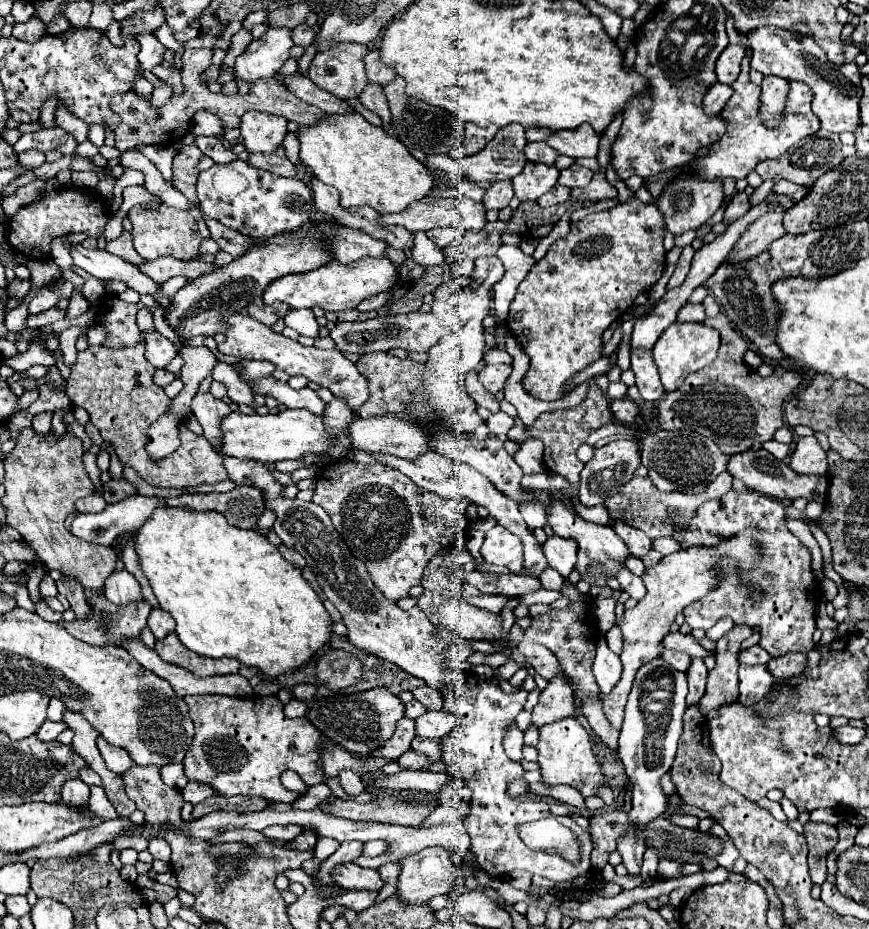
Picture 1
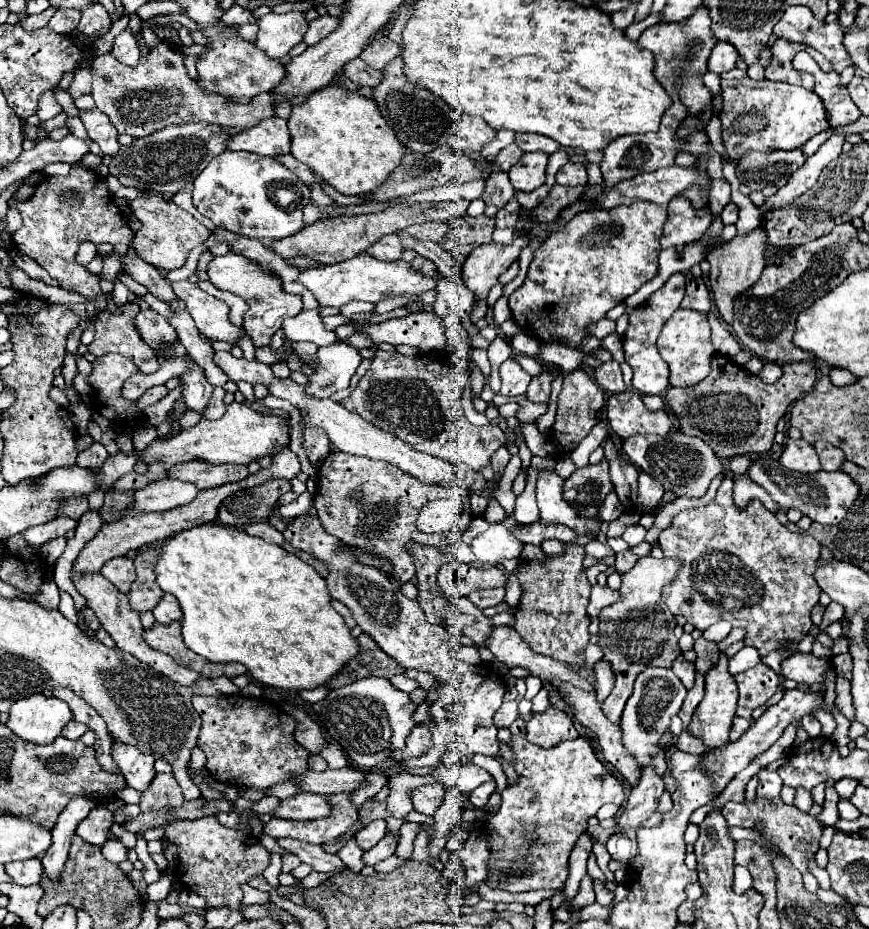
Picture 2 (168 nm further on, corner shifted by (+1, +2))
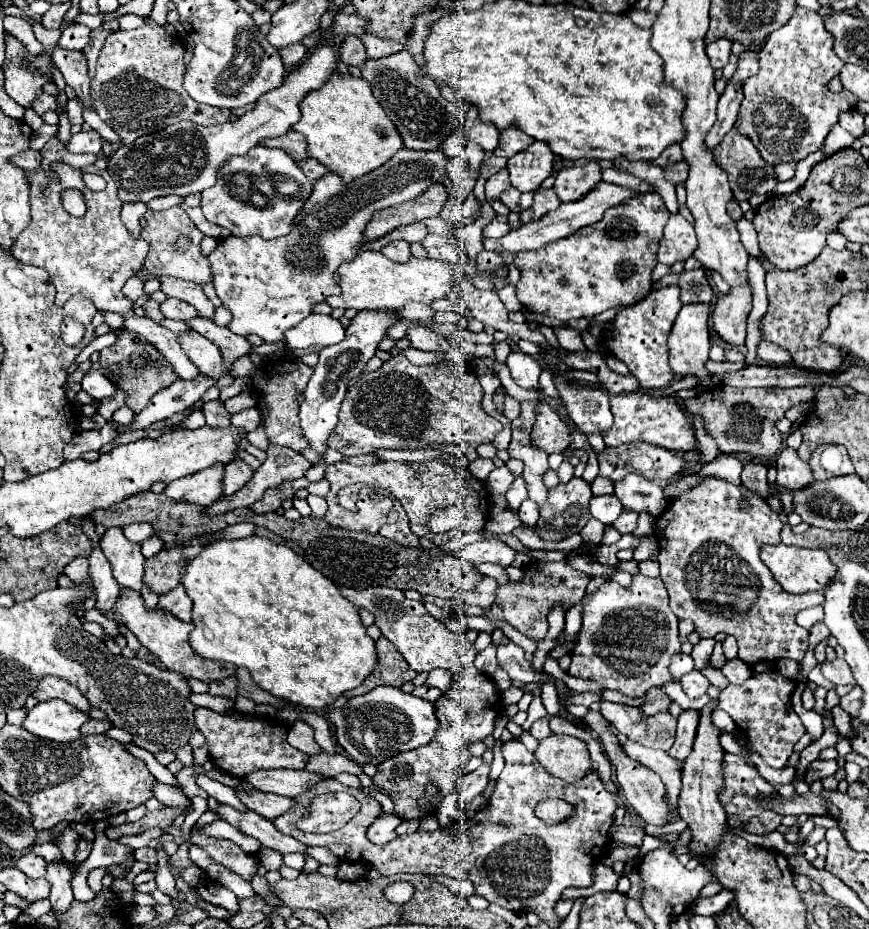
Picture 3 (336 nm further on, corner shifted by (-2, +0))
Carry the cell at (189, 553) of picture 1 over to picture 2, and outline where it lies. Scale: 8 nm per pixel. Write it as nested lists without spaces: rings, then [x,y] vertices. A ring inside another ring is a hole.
[[[209,522],[203,526],[193,526],[187,530],[181,530],[177,534],[173,534],[171,538],[163,540],[157,544],[159,550],[159,560],[155,566],[155,576],[157,576],[157,584],[161,586],[163,592],[173,594],[179,600],[179,606],[183,610],[183,620],[181,620],[181,628],[183,628],[183,640],[187,644],[189,650],[193,650],[195,654],[213,660],[213,662],[239,662],[245,664],[247,670],[251,672],[251,676],[265,686],[275,686],[275,688],[283,688],[283,690],[305,690],[305,688],[317,688],[321,684],[325,684],[327,680],[331,680],[357,652],[357,640],[353,640],[353,636],[349,634],[349,628],[345,626],[343,618],[331,608],[329,600],[331,596],[327,594],[325,588],[325,580],[305,562],[301,562],[295,554],[289,554],[287,550],[283,550],[277,544],[269,544],[261,538],[249,536],[243,530],[237,528],[229,528],[229,526],[221,526],[217,522]]]

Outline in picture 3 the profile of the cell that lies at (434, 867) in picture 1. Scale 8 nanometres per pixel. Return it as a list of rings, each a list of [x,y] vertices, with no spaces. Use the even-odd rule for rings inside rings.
[[[482,764],[476,770],[468,772],[462,776],[460,784],[458,784],[458,792],[460,792],[460,800],[470,802],[472,798],[476,798],[480,792],[484,792],[486,784],[488,784],[488,774],[490,774],[490,766]]]

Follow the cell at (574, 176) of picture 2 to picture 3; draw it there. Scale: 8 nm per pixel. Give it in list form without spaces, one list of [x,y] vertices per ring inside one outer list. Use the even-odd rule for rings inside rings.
[[[586,162],[584,166],[562,168],[554,182],[554,192],[560,202],[578,202],[602,180],[602,168],[598,162]]]

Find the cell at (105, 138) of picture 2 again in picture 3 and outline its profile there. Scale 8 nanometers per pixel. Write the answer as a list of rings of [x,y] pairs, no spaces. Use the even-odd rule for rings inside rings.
[[[56,46],[54,54],[52,54],[52,60],[58,66],[58,70],[62,72],[62,76],[66,78],[66,84],[76,92],[78,98],[84,100],[86,106],[92,108],[92,102],[88,98],[90,76],[88,76],[88,66],[86,66],[84,54],[82,52],[60,50],[60,46]]]

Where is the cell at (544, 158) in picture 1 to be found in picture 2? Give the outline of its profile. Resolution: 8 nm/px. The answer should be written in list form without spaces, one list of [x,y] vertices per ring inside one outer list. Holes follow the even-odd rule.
[[[509,144],[507,148],[503,148],[497,156],[495,156],[495,162],[497,162],[497,168],[499,170],[503,170],[503,172],[507,172],[515,162],[519,162],[521,160],[521,156],[523,156],[525,152],[519,148],[519,144]]]

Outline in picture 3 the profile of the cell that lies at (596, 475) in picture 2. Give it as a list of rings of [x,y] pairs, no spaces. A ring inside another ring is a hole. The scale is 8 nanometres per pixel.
[[[572,478],[566,484],[558,484],[548,492],[546,504],[540,506],[540,518],[534,526],[536,534],[546,542],[558,542],[578,534],[592,518],[588,512],[590,498],[590,484],[582,478]]]

